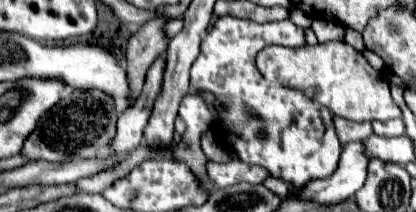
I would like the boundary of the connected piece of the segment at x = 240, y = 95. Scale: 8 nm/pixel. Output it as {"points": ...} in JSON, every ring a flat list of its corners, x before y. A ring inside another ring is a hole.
{"points":[[232,16,218,18,214,22,214,26,202,36,200,54,190,68,190,86,200,88,200,90,208,90,208,92,216,94,222,104,226,104,228,114,226,114,224,122,218,124,216,134,224,146,230,146,238,152,242,162,260,164,262,168,268,168,268,172,274,178,280,178,280,180,294,184,294,186,304,186,310,180,332,176,332,172,336,170,336,164,340,160,342,148,340,148,340,140,334,132,332,114,328,108,308,100,298,90,290,90,290,88,282,88,282,86,268,86,264,82,264,78,260,76,260,72,254,66,254,58,264,46,270,46,270,44,302,46,304,44,304,30,294,26,290,20,258,24,252,20,240,20,240,18,232,18],[248,112,252,112,252,114,256,112,256,114,260,114,260,118,258,120,250,120,250,118,240,120,240,114,248,114]]}

